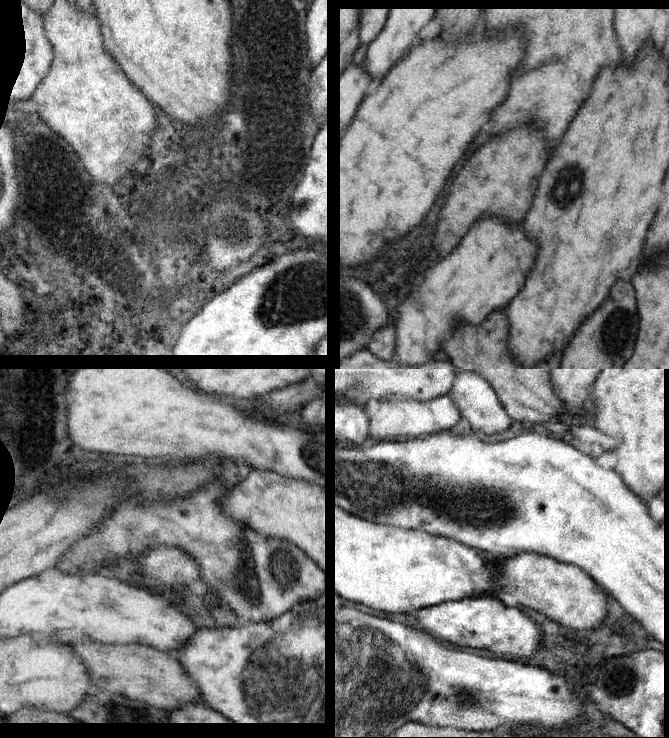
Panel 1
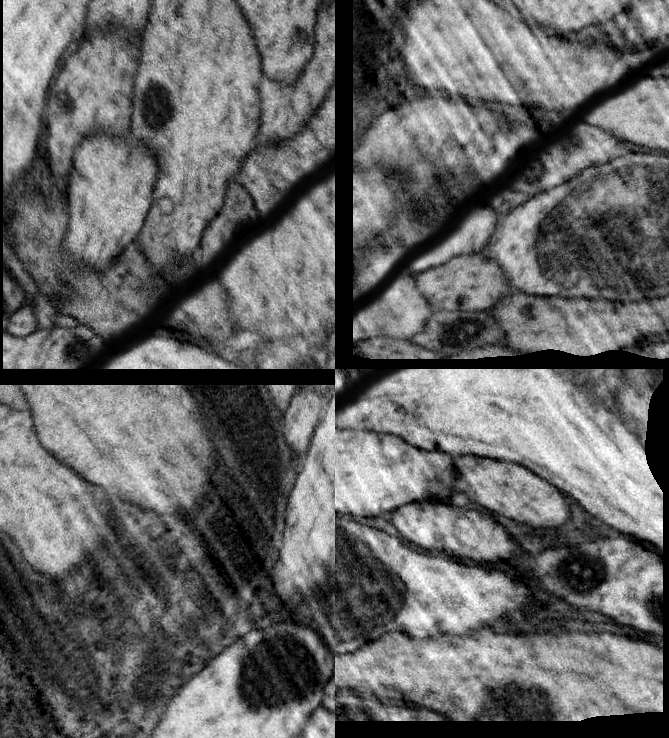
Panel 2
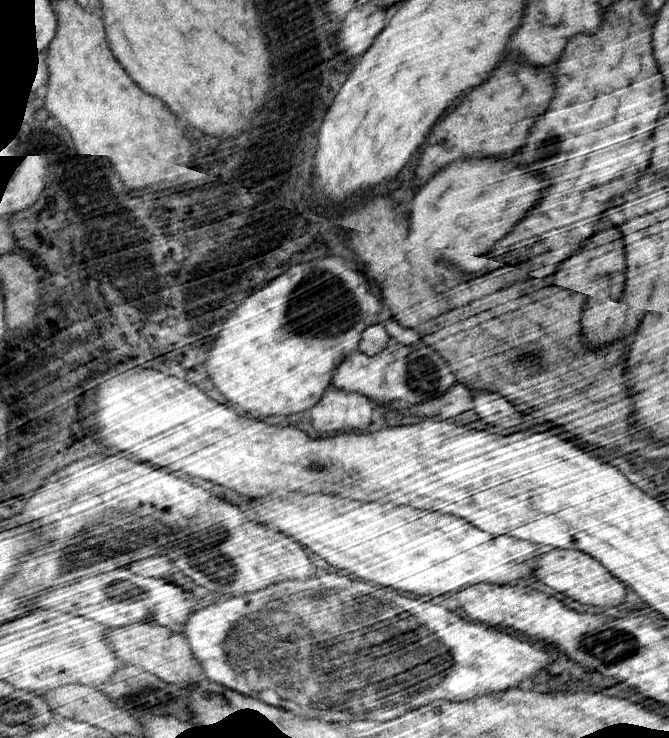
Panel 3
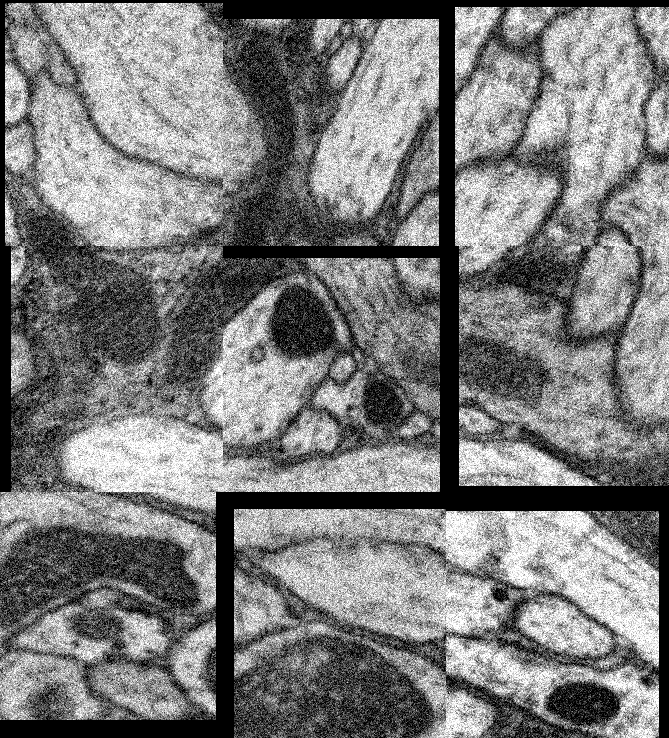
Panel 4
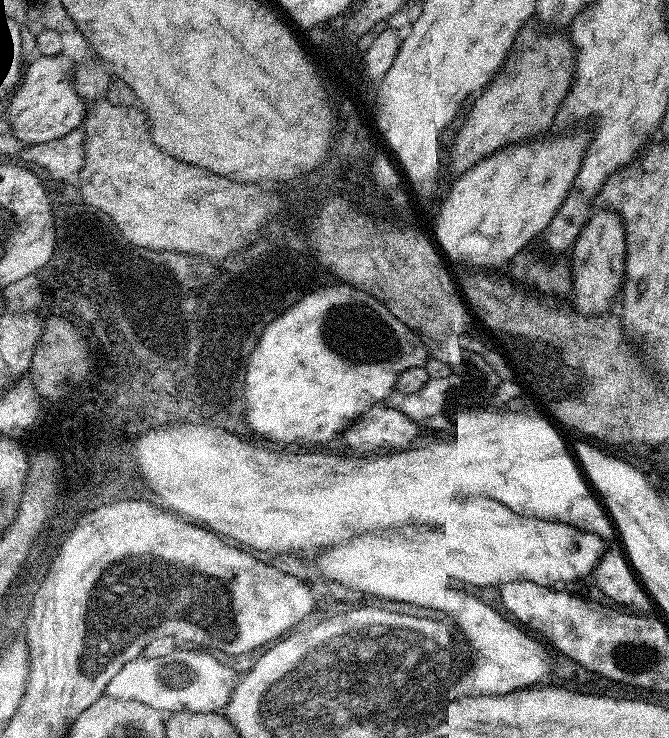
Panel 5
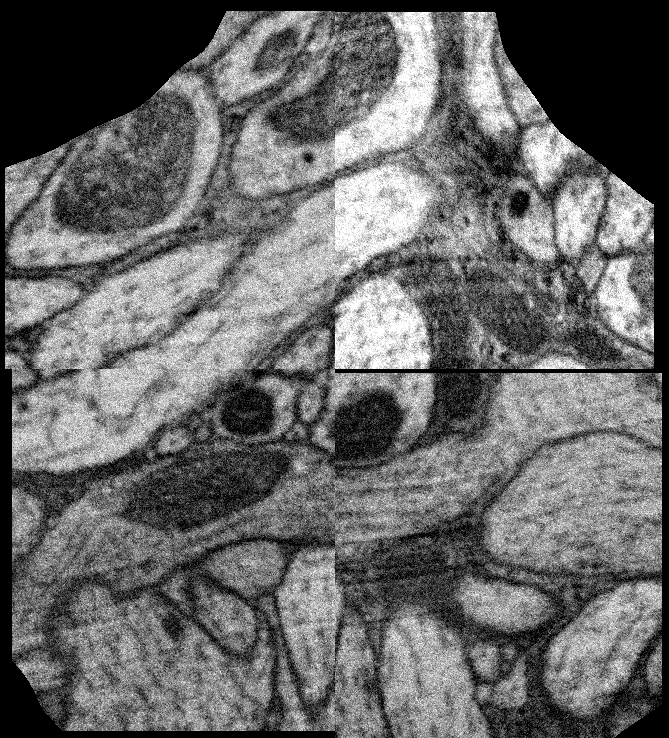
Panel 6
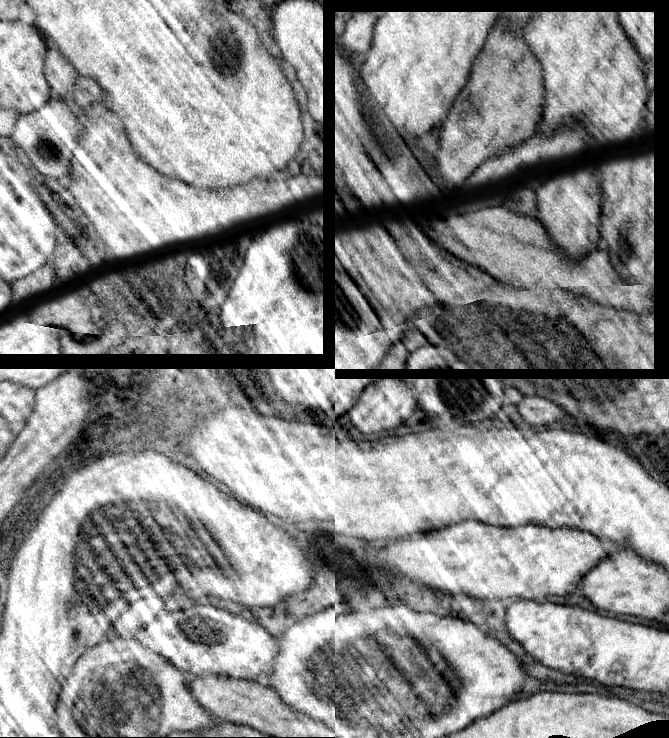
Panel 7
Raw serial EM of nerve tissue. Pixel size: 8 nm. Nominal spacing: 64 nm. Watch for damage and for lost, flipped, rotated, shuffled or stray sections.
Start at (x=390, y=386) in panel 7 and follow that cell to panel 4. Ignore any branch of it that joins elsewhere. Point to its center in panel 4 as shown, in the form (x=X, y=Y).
(x=312, y=432)

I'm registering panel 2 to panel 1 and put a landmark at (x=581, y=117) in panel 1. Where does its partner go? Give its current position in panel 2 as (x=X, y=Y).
(x=148, y=42)

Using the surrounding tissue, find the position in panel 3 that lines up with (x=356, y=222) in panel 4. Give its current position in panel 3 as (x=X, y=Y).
(x=373, y=177)

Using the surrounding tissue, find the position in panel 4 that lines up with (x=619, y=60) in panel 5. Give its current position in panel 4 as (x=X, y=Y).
(x=595, y=58)

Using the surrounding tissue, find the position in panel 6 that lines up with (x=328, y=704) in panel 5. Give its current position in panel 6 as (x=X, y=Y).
(x=143, y=140)

